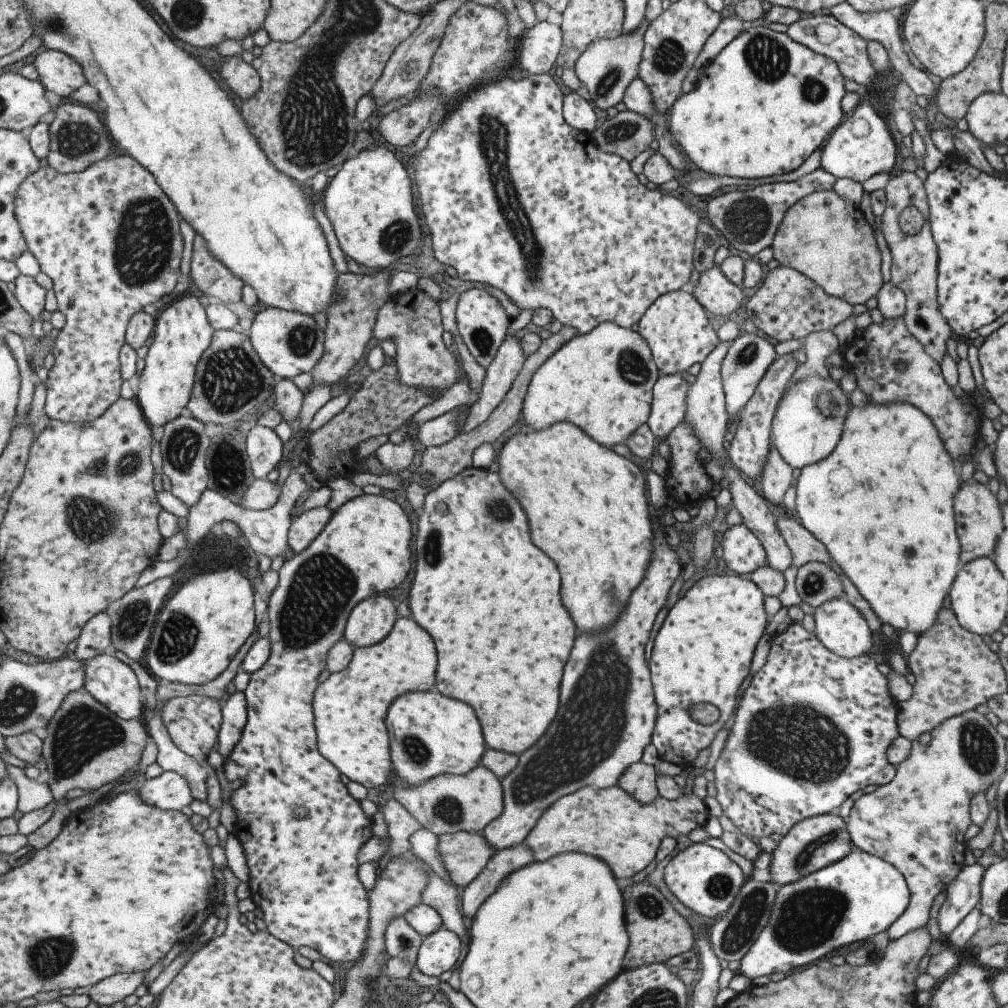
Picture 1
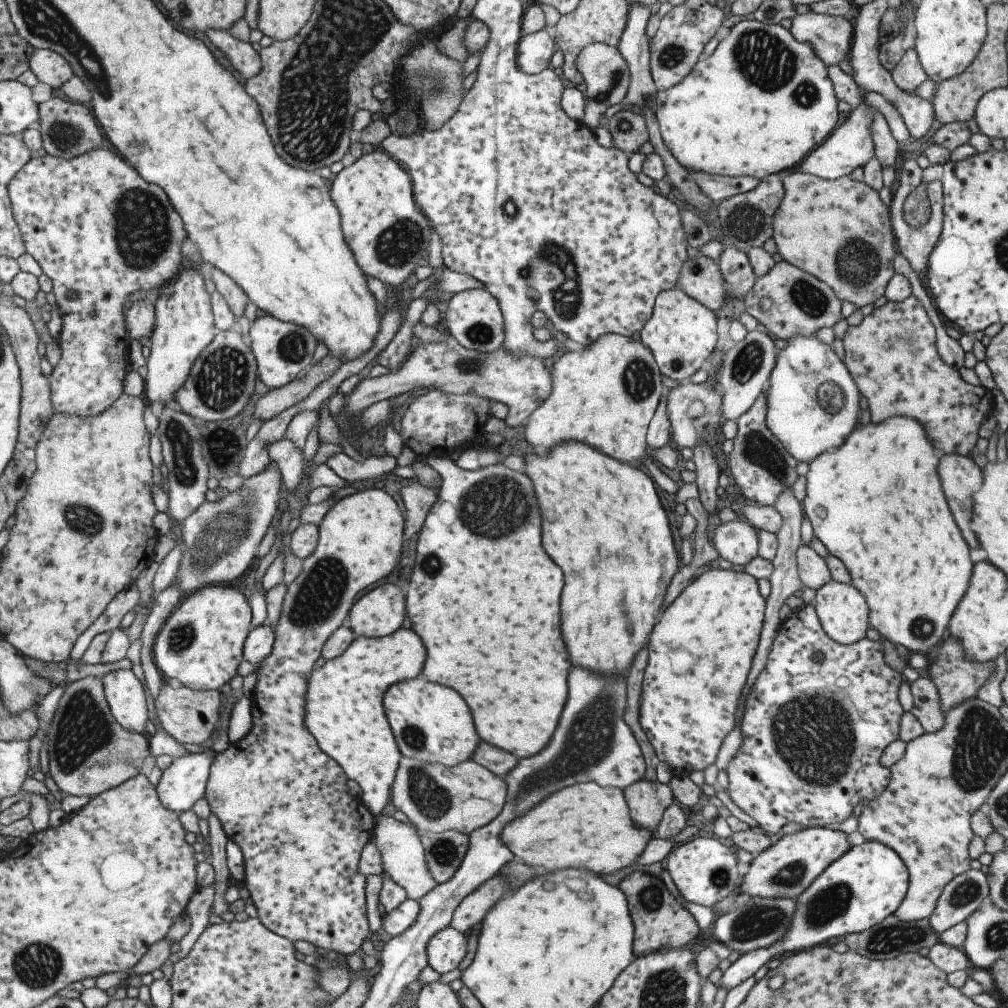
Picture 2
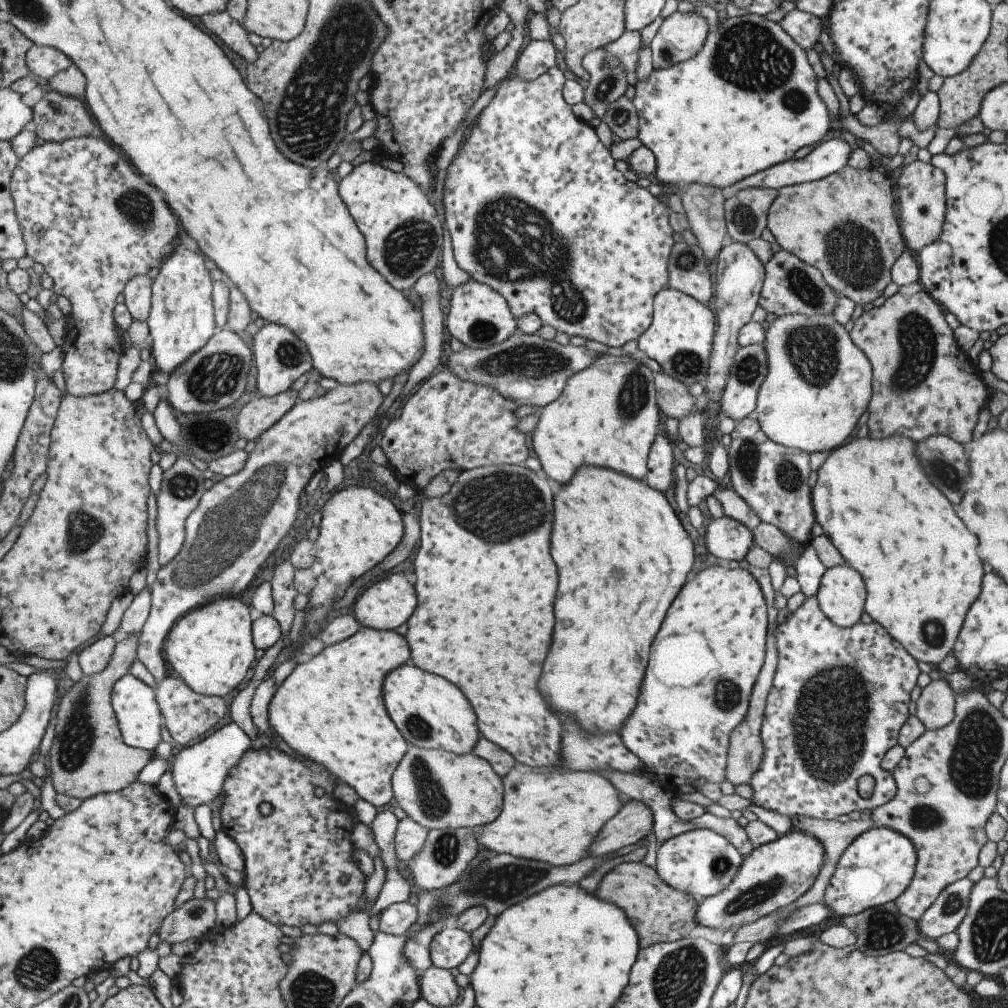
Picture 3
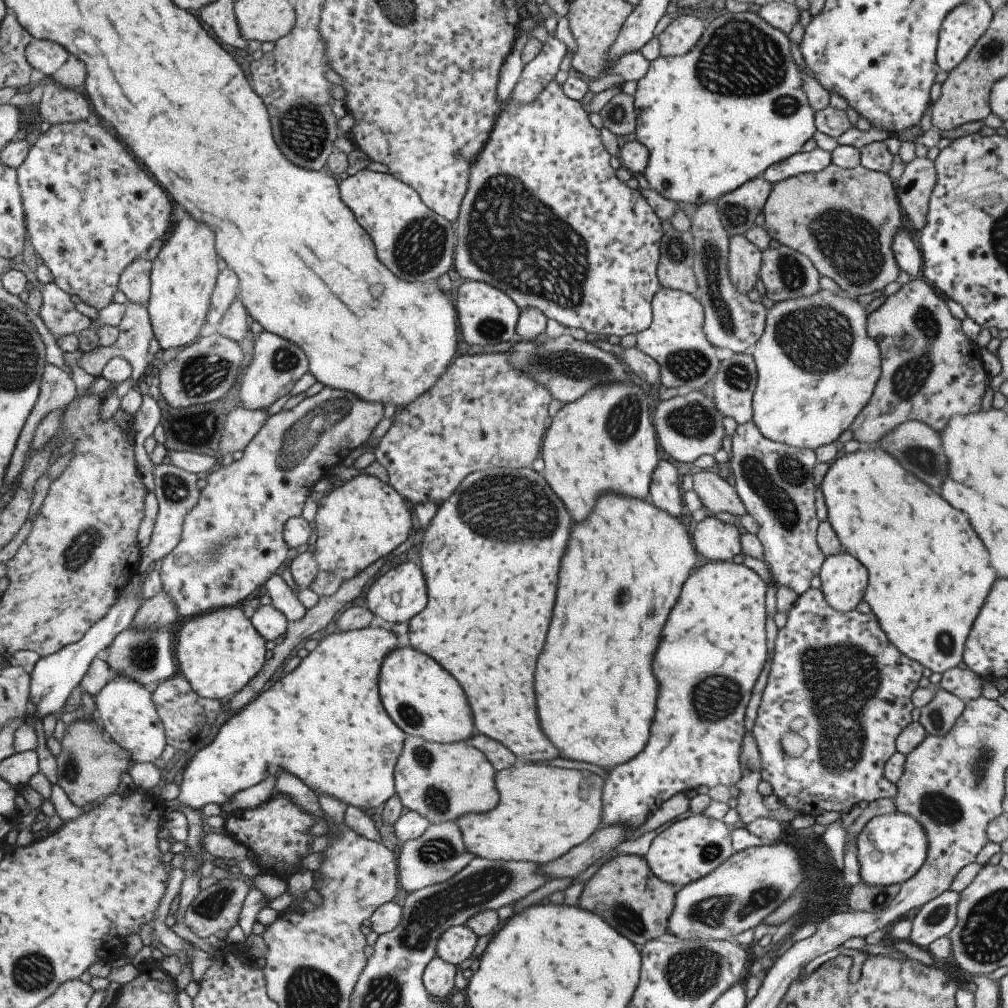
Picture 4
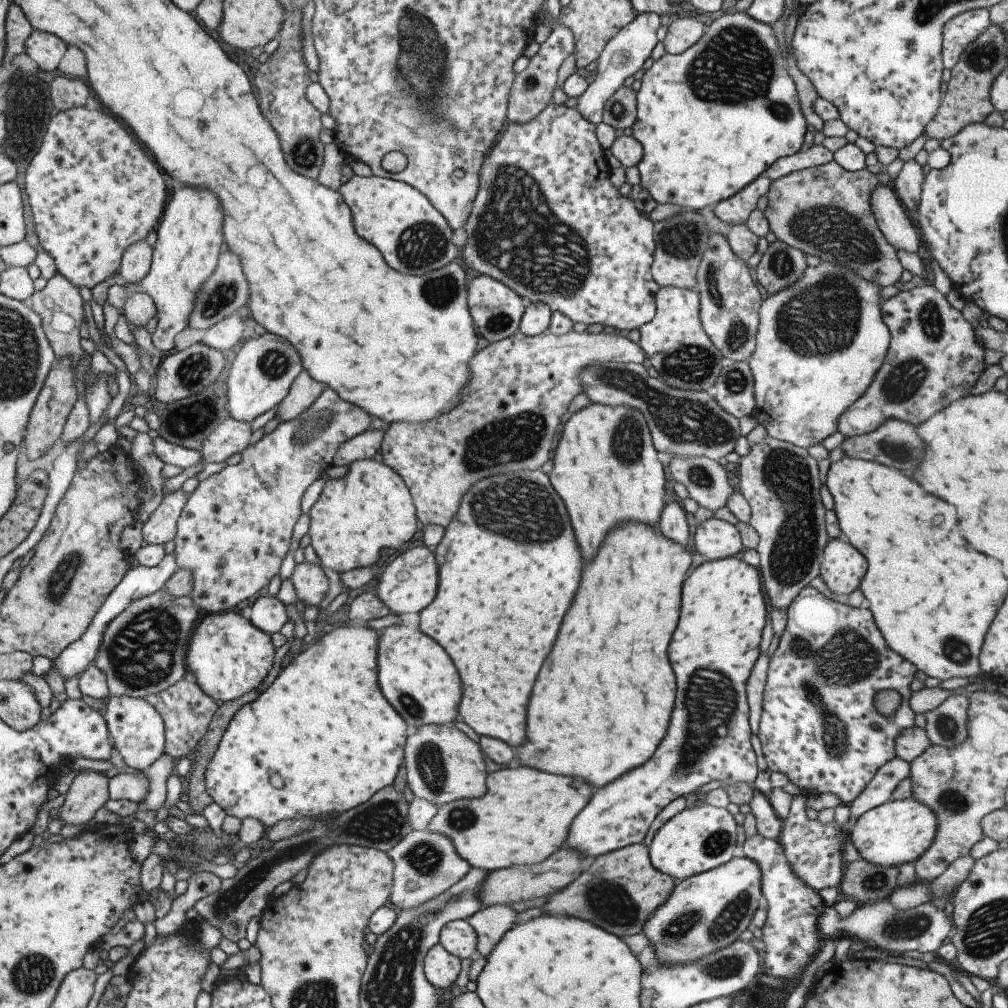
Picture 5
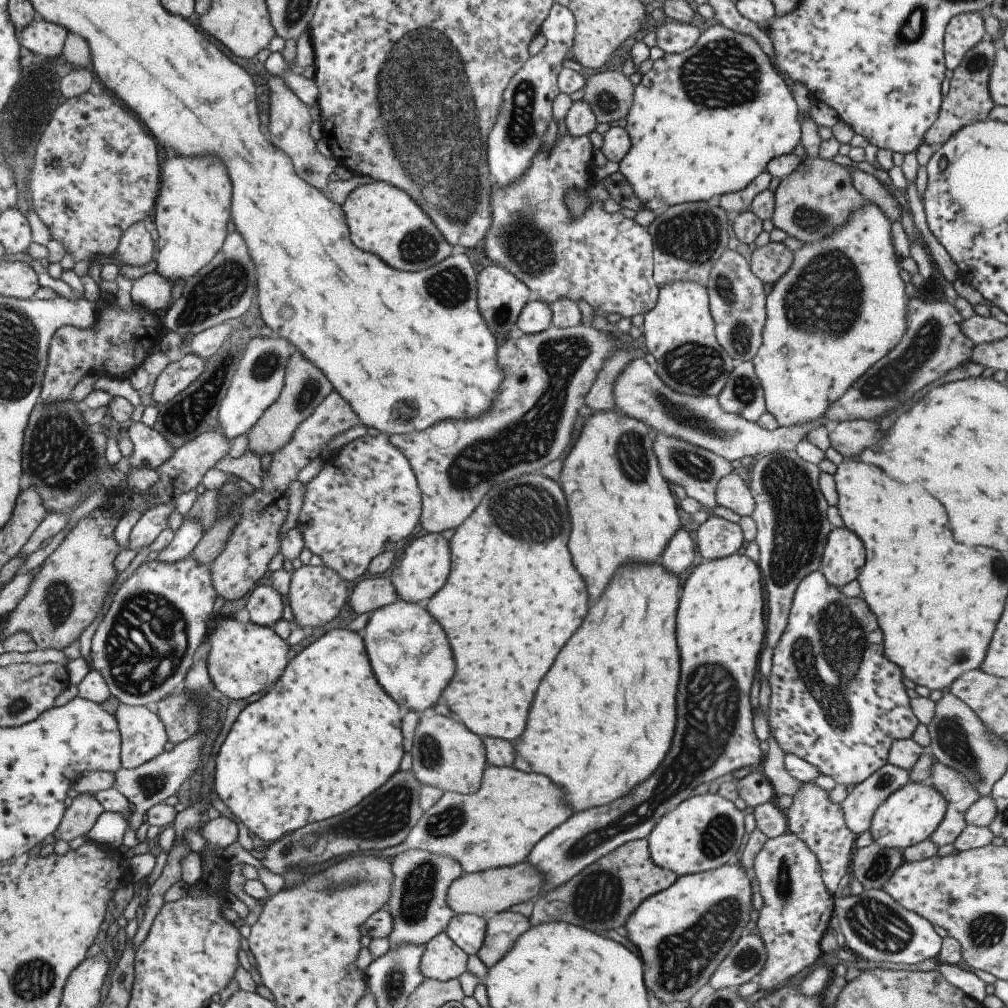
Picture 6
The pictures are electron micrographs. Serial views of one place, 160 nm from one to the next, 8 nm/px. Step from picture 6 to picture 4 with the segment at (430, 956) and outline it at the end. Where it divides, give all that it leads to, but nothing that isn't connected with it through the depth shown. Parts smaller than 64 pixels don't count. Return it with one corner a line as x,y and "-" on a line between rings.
436,956
427,963
420,980
431,997
445,998
445,995
451,992
455,969
455,966

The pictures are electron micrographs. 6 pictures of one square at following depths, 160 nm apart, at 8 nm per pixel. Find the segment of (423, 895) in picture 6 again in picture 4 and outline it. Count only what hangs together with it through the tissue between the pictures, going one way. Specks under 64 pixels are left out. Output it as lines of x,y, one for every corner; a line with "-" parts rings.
447,821
430,824
421,836
405,841
397,854
397,876
403,890
412,893
423,887
434,885
457,874
474,856
464,847
457,823

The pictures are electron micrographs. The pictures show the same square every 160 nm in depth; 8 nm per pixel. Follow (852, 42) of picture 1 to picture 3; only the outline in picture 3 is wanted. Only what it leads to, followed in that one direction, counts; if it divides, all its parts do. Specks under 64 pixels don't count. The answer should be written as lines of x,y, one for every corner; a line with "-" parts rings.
793,9
785,14
784,18
778,23
781,28
798,44
804,51
815,46
819,42
819,34
821,34
821,22
825,22
824,18
820,19
812,14

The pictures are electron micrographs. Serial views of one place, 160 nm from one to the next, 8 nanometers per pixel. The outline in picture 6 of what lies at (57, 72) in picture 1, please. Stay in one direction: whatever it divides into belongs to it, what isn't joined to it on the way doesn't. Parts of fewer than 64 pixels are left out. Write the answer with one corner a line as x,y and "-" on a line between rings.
34,18
21,32
18,32
16,39
25,52
55,58
61,52
65,36
67,36
65,28

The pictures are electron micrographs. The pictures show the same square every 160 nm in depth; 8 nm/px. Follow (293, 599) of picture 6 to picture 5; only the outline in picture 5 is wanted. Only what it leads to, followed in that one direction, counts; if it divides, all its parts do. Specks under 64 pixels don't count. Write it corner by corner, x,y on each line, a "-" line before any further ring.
303,561
297,563
290,574
290,579
296,594
305,606
316,606
327,590
327,577
317,563

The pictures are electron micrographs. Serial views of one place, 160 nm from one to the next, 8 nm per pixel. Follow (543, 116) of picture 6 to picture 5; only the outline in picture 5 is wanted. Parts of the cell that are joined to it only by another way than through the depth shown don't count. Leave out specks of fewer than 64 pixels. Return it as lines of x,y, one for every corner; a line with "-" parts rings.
560,22
559,25
553,27
547,39
539,45
537,52
529,59
526,68
514,74
508,92
507,123
523,124
551,102
551,93
557,84
557,68
572,52
574,52
572,32

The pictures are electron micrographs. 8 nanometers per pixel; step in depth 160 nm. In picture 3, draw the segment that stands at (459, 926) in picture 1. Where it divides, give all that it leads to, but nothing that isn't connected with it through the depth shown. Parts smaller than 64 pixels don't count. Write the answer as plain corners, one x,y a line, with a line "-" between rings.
405,817
398,820
393,833
394,855
407,868
409,861
423,848
427,829
419,826
414,820

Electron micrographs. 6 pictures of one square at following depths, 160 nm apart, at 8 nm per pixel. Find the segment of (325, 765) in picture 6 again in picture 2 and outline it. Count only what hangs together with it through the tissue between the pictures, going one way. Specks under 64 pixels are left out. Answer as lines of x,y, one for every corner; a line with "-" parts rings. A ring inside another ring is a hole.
399,627
384,637
356,637
337,657
326,660
321,668
311,672
304,696
304,727
316,740
322,753
332,758
345,773
347,779
355,780
361,789
359,800
375,816
387,800
401,753
395,744
382,705
384,692
395,683
419,676
426,657
426,648
411,629
-
187,754
181,758
172,759
171,764
161,771
159,781
154,785
154,789
163,808
174,813
189,810
194,802
204,796
204,790
208,779
208,768
214,756
207,754

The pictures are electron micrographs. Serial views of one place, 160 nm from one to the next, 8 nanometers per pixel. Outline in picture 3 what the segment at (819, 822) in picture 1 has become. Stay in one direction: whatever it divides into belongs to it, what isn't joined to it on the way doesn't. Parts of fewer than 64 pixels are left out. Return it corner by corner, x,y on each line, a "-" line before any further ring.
788,831
778,835
775,840
759,845
742,857
741,864
734,874
733,880
722,890
711,897
705,897
701,904
698,904
694,913
696,921
701,926
709,928
727,928
732,924
743,926
752,923
758,918
765,917
777,909
783,909
788,904
795,902
812,884
821,870
825,856
823,845
808,833
801,831

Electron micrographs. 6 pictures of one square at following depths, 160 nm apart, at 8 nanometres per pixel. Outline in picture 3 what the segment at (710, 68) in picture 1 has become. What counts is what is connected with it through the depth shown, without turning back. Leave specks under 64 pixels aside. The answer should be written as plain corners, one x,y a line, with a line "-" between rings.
752,13
727,17
719,22
715,30
708,33
699,52
693,58
669,66
667,69
653,69
645,81
635,84
634,91
632,103
638,116
636,137
643,146
646,146
653,153
656,170
652,179
662,185
665,190
676,192
687,187
689,183
699,183
722,189
756,172
791,160
799,148
813,146
815,142
821,142
831,135
831,114
817,95
817,78
805,57
805,51
793,42
793,39
781,28
778,22
767,20
765,17

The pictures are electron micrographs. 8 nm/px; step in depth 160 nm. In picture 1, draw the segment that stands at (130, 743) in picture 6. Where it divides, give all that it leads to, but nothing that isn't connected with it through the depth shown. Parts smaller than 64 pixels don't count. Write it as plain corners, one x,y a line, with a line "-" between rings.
110,652
87,659
84,664
82,687
99,703
114,712
119,719
140,719
143,705
133,670

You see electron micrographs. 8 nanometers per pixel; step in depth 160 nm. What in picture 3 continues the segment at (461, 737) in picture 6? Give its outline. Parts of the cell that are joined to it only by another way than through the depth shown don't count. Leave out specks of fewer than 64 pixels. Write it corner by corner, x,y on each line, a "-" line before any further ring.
408,745
391,775
390,785
399,808
427,830
483,826
497,818
502,809
502,778
472,752
456,755
443,749

